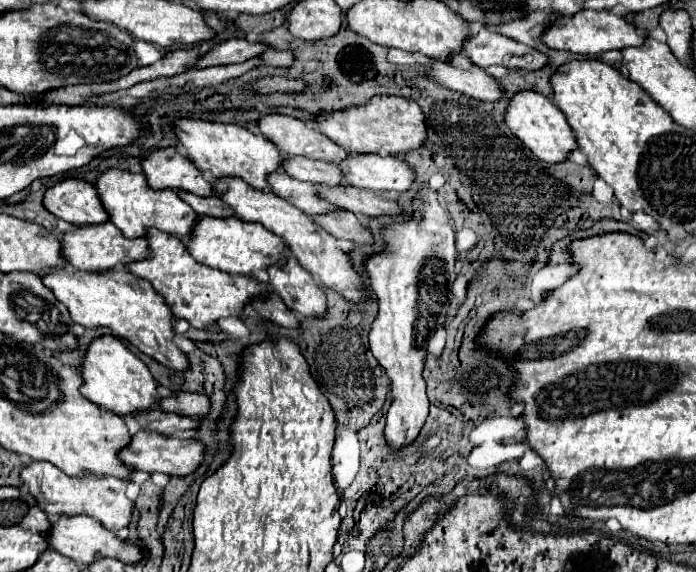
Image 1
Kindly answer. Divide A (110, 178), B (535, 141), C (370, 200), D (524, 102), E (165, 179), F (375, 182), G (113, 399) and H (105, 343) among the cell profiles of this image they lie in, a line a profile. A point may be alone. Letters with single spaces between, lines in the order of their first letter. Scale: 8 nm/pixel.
A
B D
C
E
F
G H

